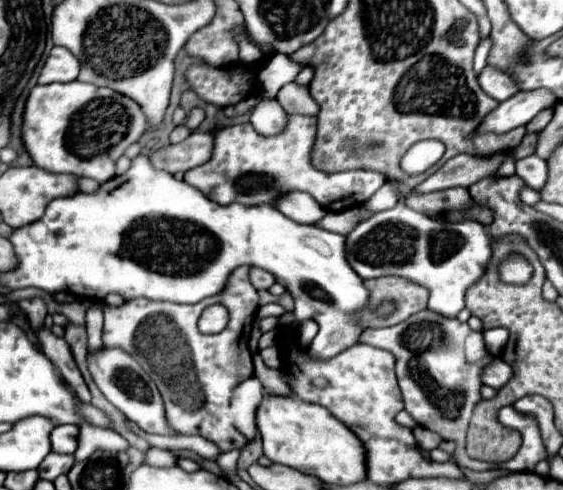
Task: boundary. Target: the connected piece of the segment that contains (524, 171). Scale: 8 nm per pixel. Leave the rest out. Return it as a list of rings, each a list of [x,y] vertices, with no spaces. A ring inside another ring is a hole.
[[[529,155],[515,163],[515,173],[525,181],[527,187],[539,191],[547,181],[547,161],[537,155]]]

